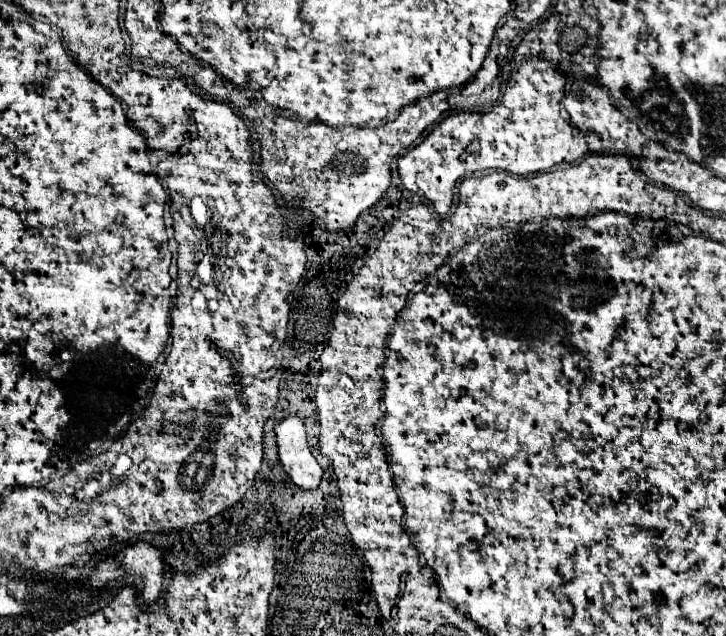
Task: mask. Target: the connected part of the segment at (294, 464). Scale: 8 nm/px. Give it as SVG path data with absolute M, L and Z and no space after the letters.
M296 415L286 417L276 425L276 441L280 463L294 485L304 491L316 489L324 471L310 453L304 423Z

